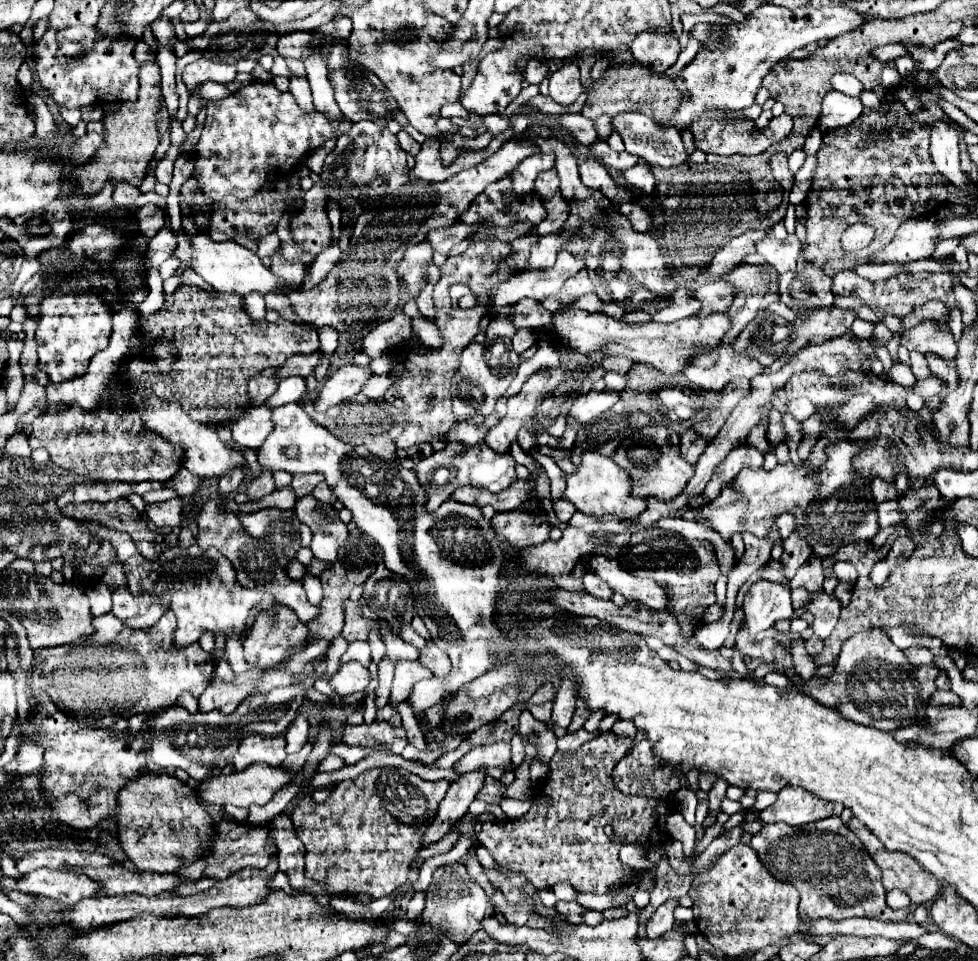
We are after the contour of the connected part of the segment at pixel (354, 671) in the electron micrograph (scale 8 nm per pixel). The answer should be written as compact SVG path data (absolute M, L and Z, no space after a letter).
M358 662L342 664L342 668L336 672L336 678L332 678L332 688L340 696L366 690L368 684L370 684L370 672Z

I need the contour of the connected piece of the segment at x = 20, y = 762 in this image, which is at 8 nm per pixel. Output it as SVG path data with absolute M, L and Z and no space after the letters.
M28 740L28 744L20 744L18 754L6 764L6 772L34 774L40 772L42 762L44 762L44 748L40 748L36 740Z

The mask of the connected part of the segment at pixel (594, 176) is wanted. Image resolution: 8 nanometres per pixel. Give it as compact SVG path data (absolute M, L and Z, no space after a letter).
M588 160L586 164L582 164L580 166L580 178L582 178L582 182L588 188L604 188L604 186L610 186L608 170L598 160Z

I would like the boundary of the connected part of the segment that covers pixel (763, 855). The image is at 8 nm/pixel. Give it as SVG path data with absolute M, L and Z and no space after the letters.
M830 816L804 828L792 828L788 824L770 824L770 840L762 834L754 834L750 846L758 852L764 866L782 882L790 882L800 892L800 916L804 920L830 918L846 920L854 916L866 916L876 920L900 922L910 914L908 908L892 910L886 904L886 890L880 880L880 868L868 856L858 836L838 818Z

